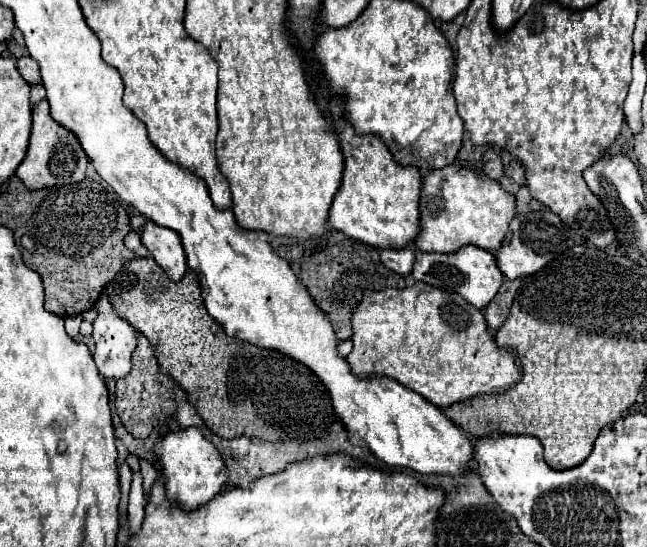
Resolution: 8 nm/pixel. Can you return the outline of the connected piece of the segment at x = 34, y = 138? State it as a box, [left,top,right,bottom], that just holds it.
[16,99,88,189]

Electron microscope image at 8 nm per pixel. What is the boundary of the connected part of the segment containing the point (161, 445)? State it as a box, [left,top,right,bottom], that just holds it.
[154,427,226,511]

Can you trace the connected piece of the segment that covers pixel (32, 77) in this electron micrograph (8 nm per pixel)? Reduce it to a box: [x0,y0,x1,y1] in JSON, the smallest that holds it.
[16,53,40,85]

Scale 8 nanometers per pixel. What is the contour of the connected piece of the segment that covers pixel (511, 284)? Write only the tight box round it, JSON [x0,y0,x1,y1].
[486,281,520,335]

